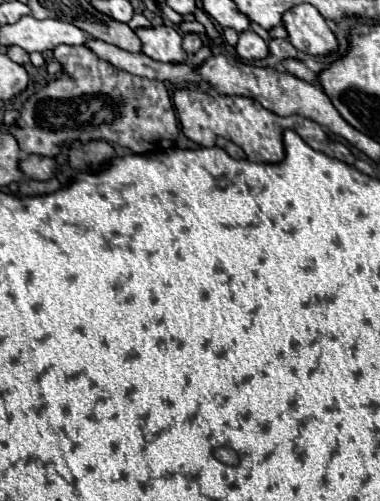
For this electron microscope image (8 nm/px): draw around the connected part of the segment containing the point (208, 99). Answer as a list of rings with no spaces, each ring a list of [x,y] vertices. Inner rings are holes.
[[[179,88],[173,94],[173,104],[175,104],[177,116],[181,120],[183,134],[189,140],[193,140],[201,146],[213,146],[215,138],[223,136],[223,138],[235,142],[237,146],[241,146],[251,162],[279,162],[279,160],[283,160],[283,130],[287,130],[287,128],[297,130],[297,134],[311,148],[325,152],[331,158],[337,158],[337,160],[347,162],[347,164],[355,162],[355,156],[351,154],[351,150],[339,142],[329,140],[329,136],[325,132],[317,132],[319,128],[315,122],[311,122],[303,116],[297,116],[297,114],[279,120],[279,116],[275,112],[261,108],[261,104],[257,104],[253,98],[209,94],[209,92],[203,92],[199,88]],[[279,126],[283,126],[283,128],[279,128]],[[329,142],[331,142],[331,150],[327,150]]]

